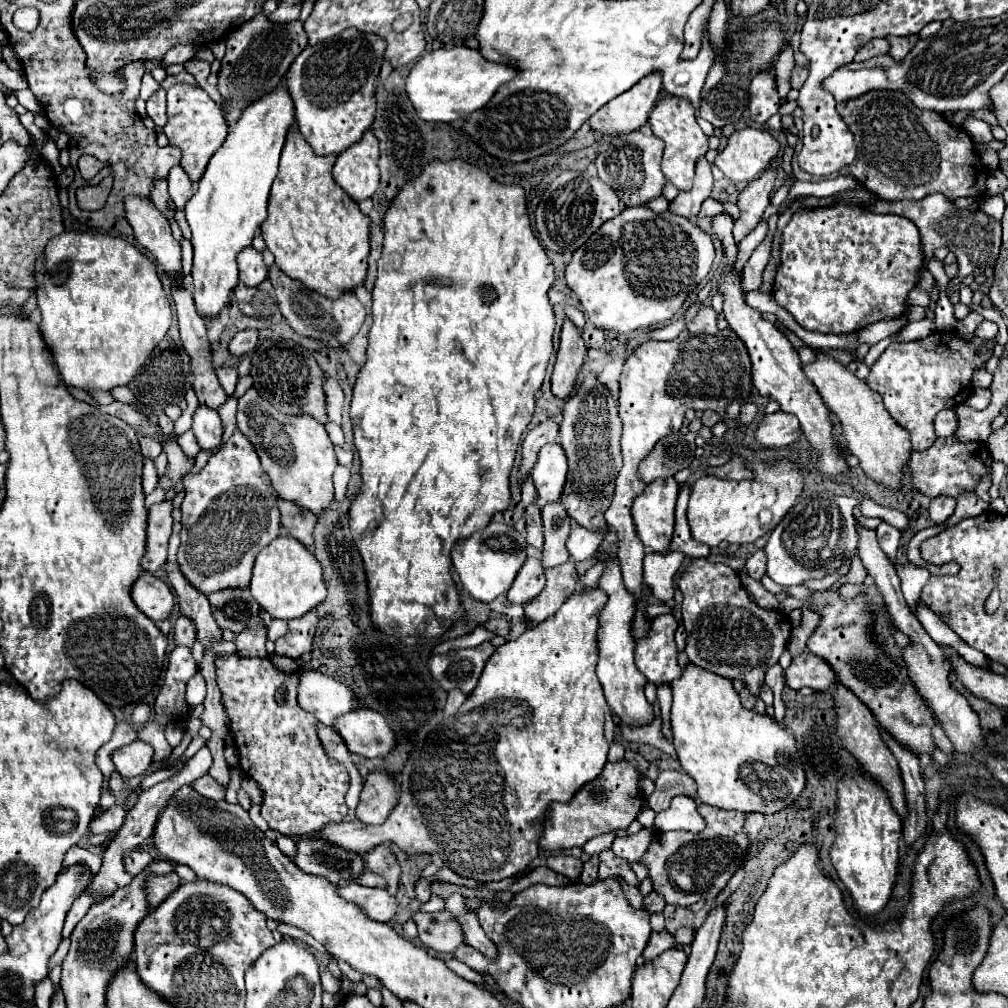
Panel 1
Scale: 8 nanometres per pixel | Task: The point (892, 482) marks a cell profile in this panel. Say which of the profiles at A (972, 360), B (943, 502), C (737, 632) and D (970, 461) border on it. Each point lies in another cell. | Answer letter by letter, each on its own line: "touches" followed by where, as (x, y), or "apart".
A: touches (890, 414)
B: apart
C: apart
D: touches (909, 459)

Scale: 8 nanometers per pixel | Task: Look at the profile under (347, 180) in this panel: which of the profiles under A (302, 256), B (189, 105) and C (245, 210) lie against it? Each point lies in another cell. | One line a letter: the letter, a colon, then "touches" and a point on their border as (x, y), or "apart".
A: touches (338, 183)
B: apart
C: apart

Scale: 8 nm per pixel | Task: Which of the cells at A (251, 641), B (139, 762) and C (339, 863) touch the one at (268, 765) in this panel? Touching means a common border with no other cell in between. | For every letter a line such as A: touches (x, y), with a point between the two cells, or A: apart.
A: touches (250, 657)
B: apart
C: touches (304, 834)

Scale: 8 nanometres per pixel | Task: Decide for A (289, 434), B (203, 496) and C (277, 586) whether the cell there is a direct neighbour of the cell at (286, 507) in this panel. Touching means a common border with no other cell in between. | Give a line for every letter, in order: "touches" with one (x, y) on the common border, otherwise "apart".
A: touches (297, 504)
B: touches (279, 513)
C: touches (299, 541)

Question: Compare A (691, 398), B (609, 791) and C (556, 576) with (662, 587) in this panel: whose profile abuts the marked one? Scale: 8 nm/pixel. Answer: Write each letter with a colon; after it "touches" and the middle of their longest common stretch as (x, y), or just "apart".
A: touches (642, 570)
B: apart
C: apart

